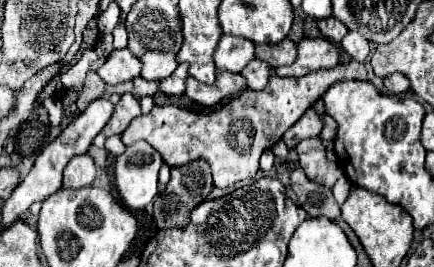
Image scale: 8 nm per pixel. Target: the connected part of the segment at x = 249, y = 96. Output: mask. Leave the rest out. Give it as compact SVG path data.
M350 60L348 64L338 64L330 70L320 70L300 78L280 78L272 74L264 90L244 90L234 100L208 114L172 104L154 106L150 114L138 116L130 122L128 130L122 134L122 142L130 146L138 140L146 140L160 152L164 164L168 166L182 166L190 160L204 158L212 166L214 186L228 188L240 180L254 178L262 152L270 150L332 84L342 80L368 80L364 64Z

